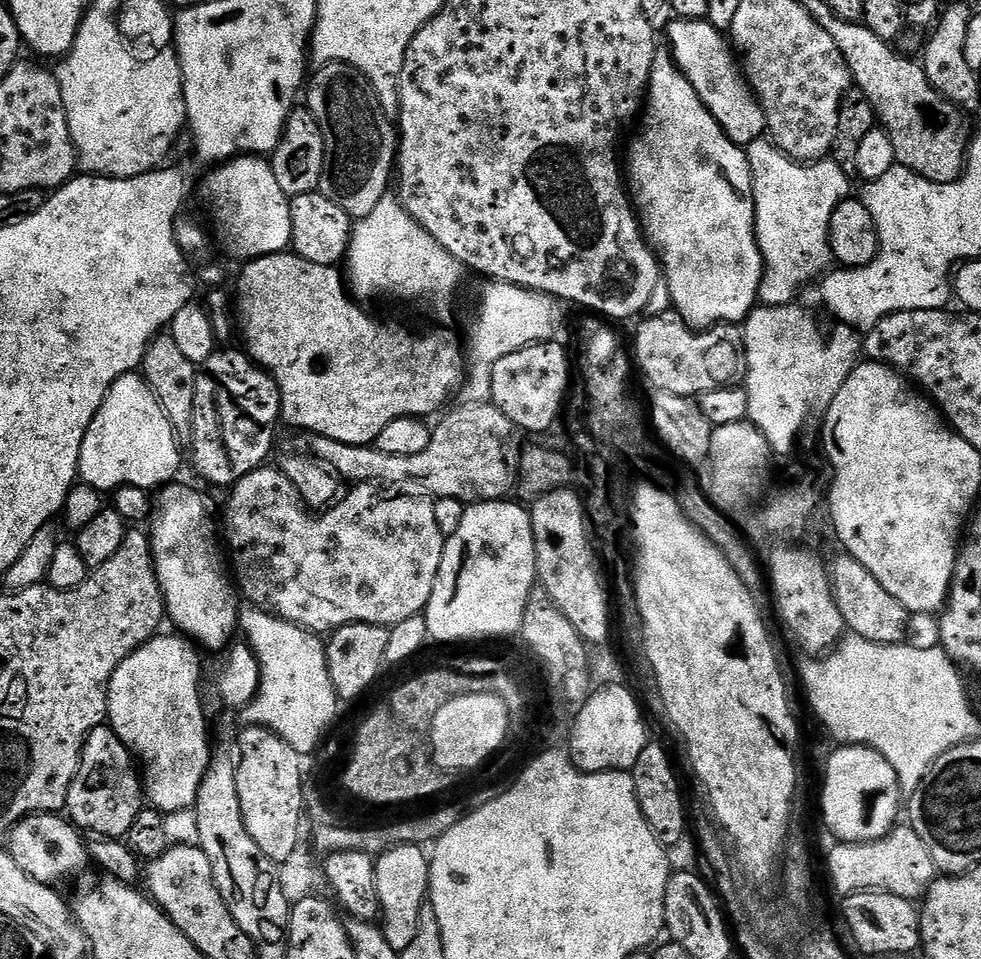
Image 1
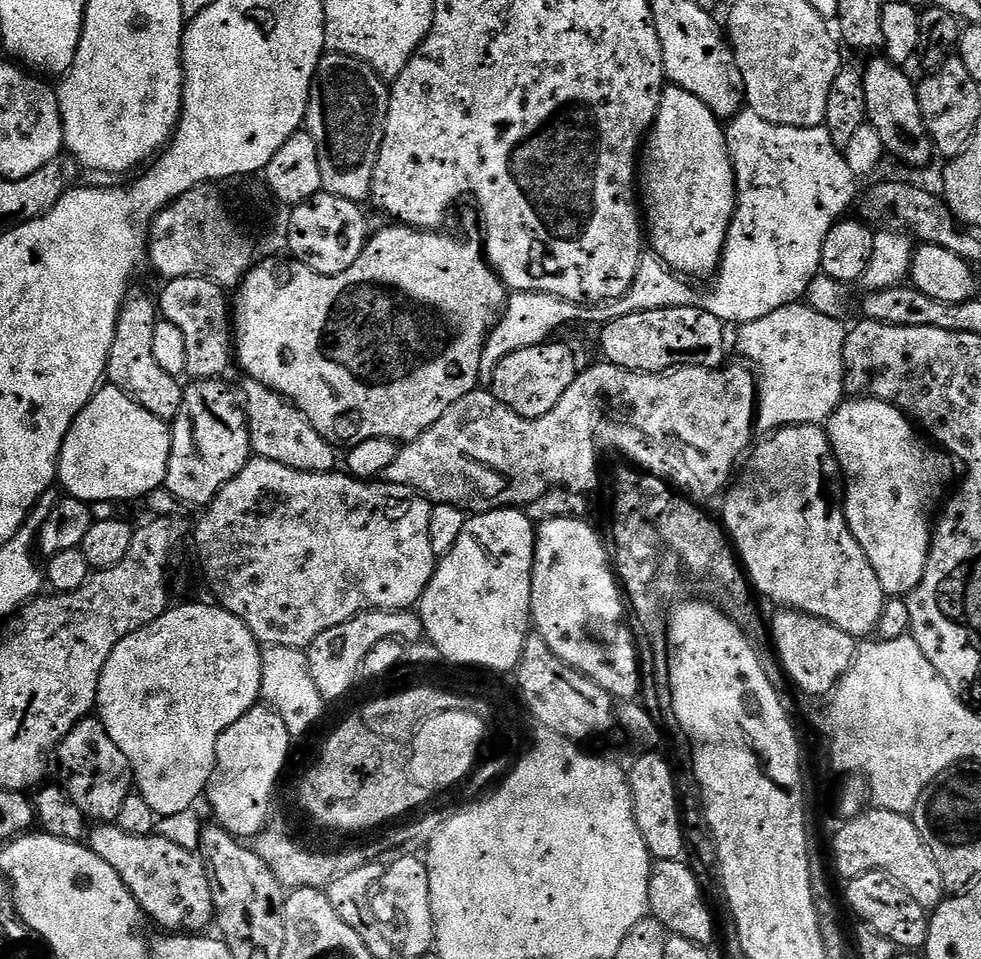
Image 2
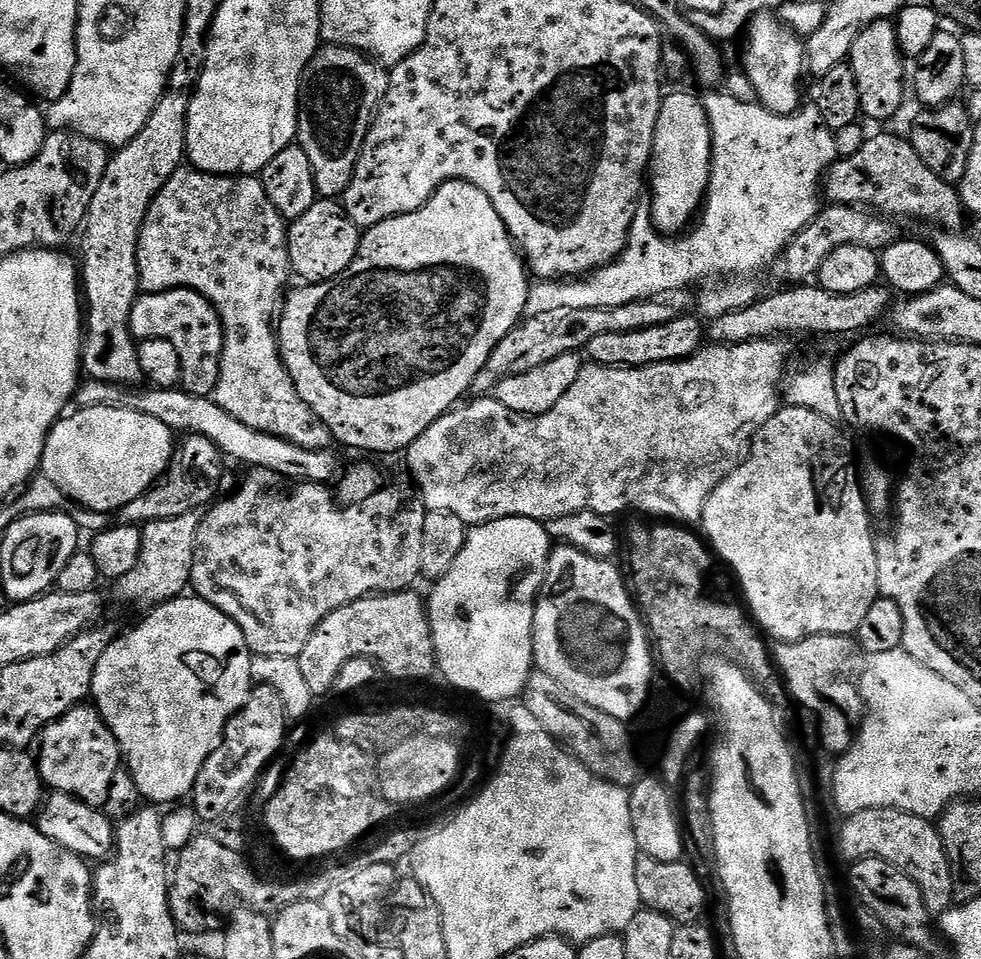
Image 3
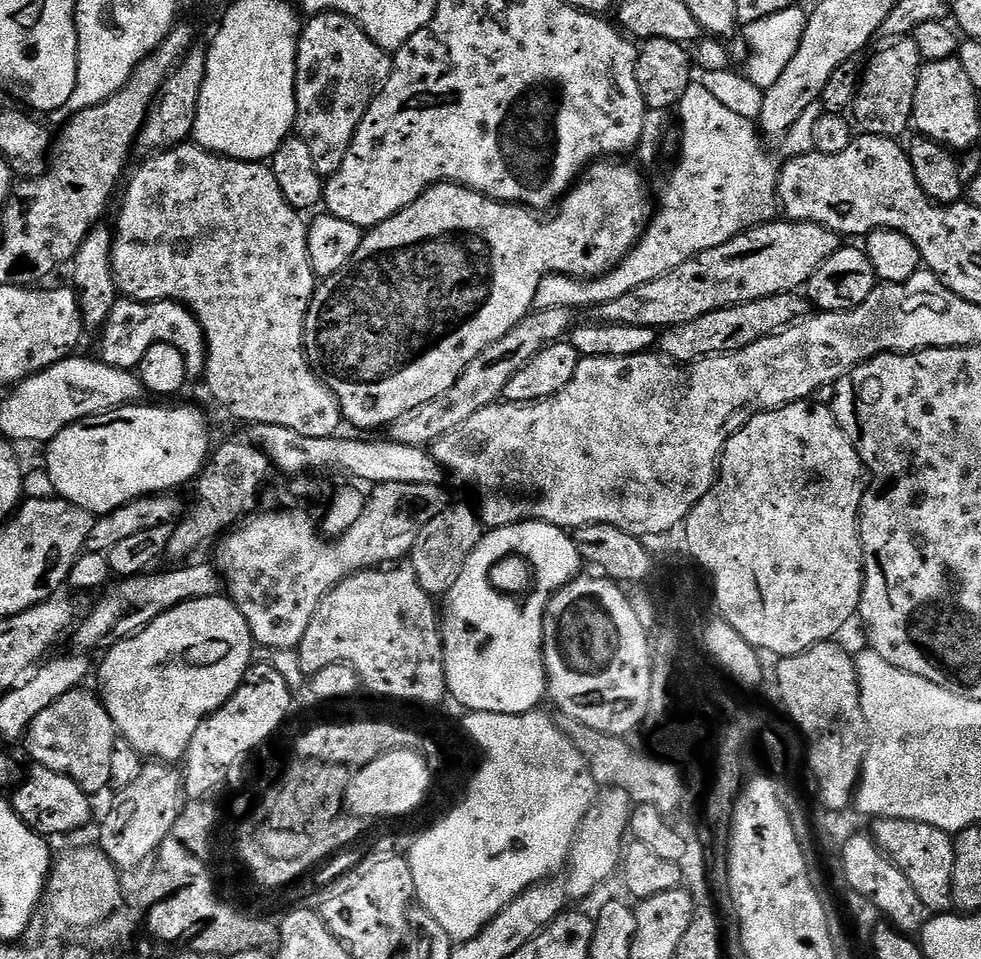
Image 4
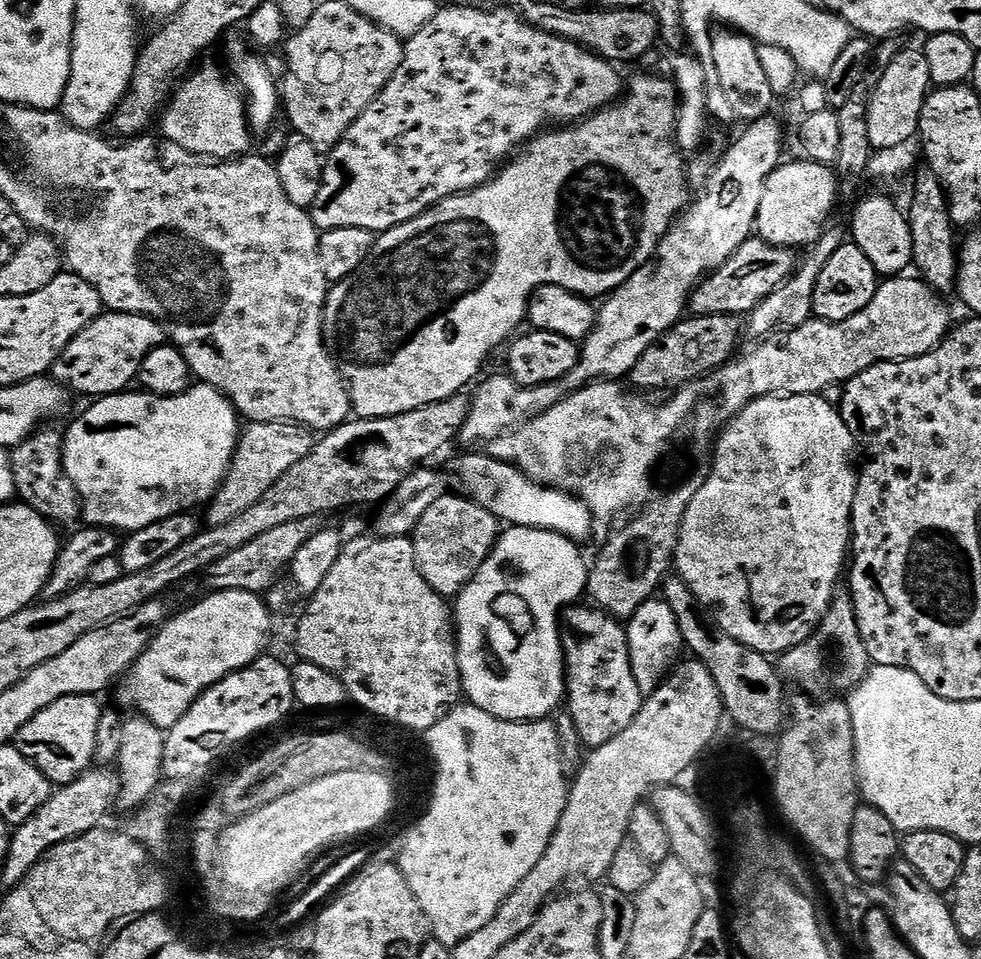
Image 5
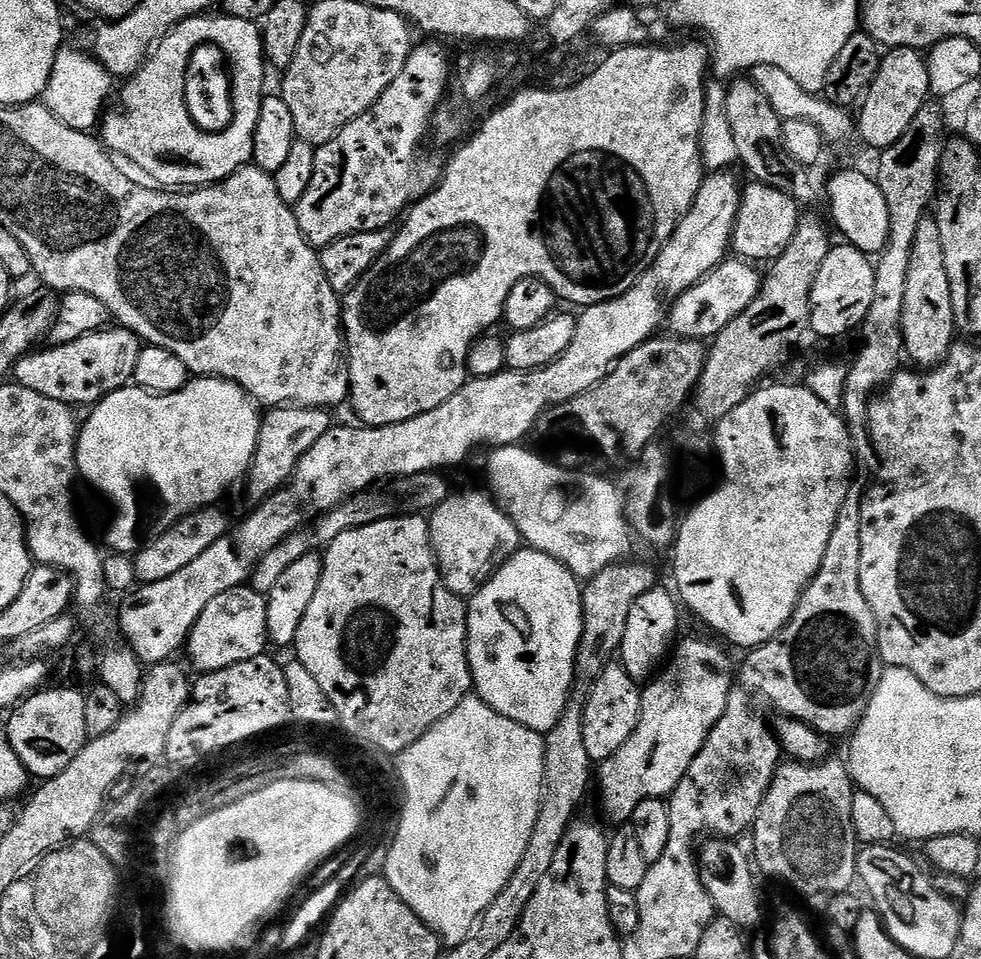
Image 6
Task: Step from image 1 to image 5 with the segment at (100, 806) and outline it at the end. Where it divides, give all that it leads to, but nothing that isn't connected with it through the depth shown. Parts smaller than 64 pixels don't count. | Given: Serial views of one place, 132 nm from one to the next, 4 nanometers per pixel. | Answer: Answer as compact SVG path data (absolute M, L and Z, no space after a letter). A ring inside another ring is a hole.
M67 696L46 706L22 730L18 730L14 747L23 754L53 785L63 786L76 780L93 767L92 759L98 751L98 722L102 705L96 696Z

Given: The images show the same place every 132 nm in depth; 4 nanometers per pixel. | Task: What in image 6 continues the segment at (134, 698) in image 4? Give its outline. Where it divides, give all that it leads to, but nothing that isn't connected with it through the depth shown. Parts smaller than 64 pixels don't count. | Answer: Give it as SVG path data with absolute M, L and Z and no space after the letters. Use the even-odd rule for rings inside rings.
M250 586L231 588L226 590L226 594L218 594L218 598L214 598L214 602L202 610L188 635L186 653L197 668L197 673L222 670L226 666L265 655L267 648L264 647L270 644L266 626L267 605L265 593L255 592Z

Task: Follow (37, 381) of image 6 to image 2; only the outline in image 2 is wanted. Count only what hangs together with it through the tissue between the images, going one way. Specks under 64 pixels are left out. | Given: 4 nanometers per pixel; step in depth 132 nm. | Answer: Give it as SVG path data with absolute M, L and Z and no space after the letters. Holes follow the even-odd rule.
M177 276L158 295L158 312L186 338L188 355L187 375L192 380L214 380L223 377L224 371L234 360L233 345L230 343L230 300L222 289L204 276Z

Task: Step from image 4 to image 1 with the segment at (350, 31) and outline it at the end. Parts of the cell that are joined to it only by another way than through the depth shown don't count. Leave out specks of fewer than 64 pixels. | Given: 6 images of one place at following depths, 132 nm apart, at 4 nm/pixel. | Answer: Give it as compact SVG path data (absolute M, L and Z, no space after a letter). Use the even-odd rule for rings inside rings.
M325 64L319 69L320 72L316 77L311 77L310 87L307 89L308 101L306 107L312 116L318 122L318 126L322 130L322 138L324 139L324 169L322 170L322 178L320 179L320 187L318 191L326 198L330 198L330 202L334 202L338 206L342 206L342 210L346 210L346 214L353 218L368 216L370 210L374 210L374 206L378 206L378 202L382 202L384 196L389 195L391 185L394 180L394 165L396 162L396 153L398 151L398 128L395 123L390 121L389 113L384 111L382 102L378 102L378 94L374 90L374 86L364 77L357 68L351 68L348 64Z

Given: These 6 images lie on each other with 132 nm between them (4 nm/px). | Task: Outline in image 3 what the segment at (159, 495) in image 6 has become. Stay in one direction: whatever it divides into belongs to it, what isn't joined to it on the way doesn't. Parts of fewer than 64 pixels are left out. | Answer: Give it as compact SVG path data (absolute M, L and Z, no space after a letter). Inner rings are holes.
M94 406L80 408L76 413L65 415L57 420L52 432L46 438L44 453L40 459L39 471L50 478L58 489L62 490L69 501L77 500L84 508L92 512L119 513L134 498L143 496L167 473L172 463L174 433L158 418L150 418L150 414L135 412L129 408L111 408L110 406Z

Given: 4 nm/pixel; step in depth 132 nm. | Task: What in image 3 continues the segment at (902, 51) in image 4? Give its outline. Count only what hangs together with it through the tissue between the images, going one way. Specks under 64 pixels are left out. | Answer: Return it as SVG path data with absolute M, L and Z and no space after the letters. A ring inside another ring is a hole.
M891 19L875 20L863 28L854 38L846 63L854 72L861 113L872 120L894 119L904 104L904 88L906 92L906 60L900 54L895 23Z

